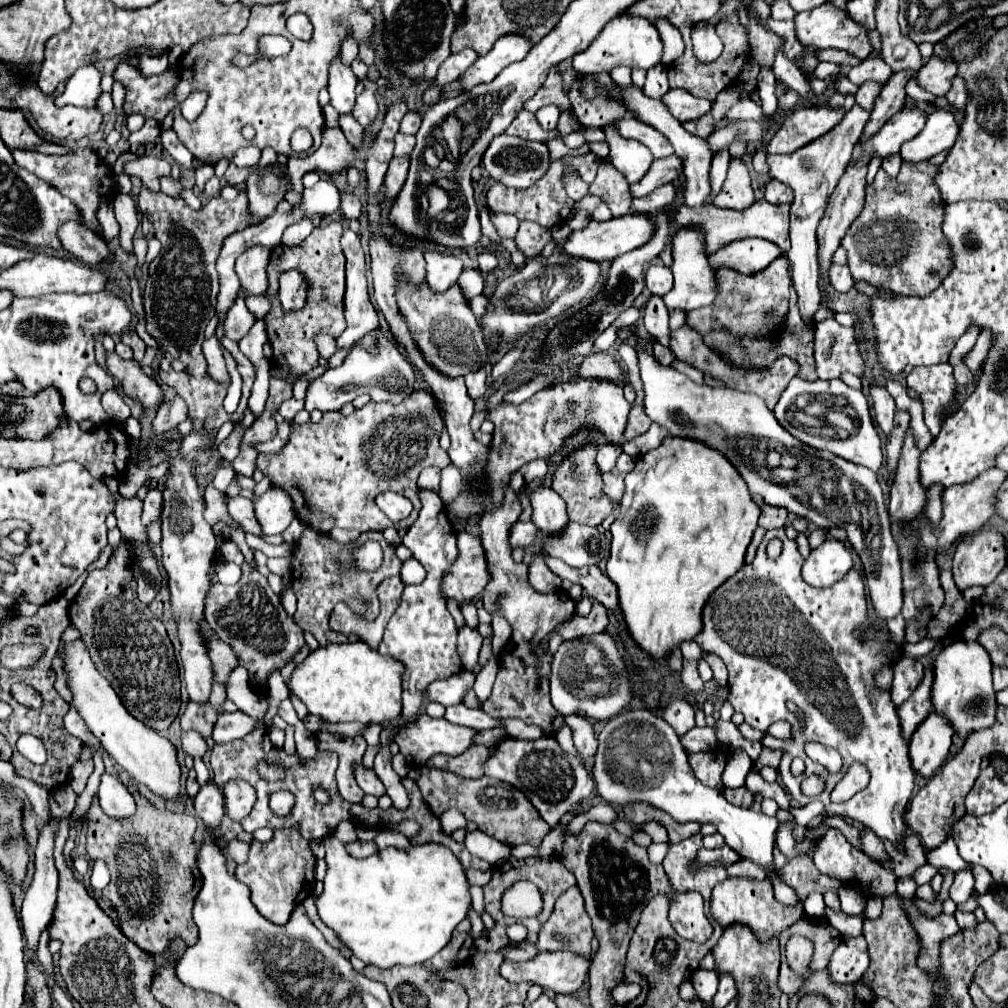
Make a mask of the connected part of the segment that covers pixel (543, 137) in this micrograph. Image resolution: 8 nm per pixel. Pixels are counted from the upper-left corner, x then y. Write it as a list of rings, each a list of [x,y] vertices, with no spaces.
[[[524,108],[518,112],[514,122],[504,130],[504,134],[518,136],[518,138],[524,138],[524,140],[538,140],[538,142],[548,142],[548,140],[560,136],[558,130],[554,130],[554,132],[542,130],[540,124],[536,122],[536,116],[532,112],[526,112]]]

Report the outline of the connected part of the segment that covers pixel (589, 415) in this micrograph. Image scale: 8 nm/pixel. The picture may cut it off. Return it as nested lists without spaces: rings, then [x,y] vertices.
[[[608,380],[562,382],[562,384],[556,384],[556,386],[550,386],[546,390],[536,392],[532,398],[528,398],[526,402],[522,402],[518,406],[506,406],[506,404],[494,406],[490,410],[488,420],[492,420],[496,424],[496,428],[494,428],[494,438],[492,438],[492,444],[490,444],[490,462],[488,462],[488,468],[486,468],[486,472],[490,474],[488,490],[494,498],[494,502],[502,502],[502,484],[510,482],[510,474],[514,470],[518,470],[522,464],[526,464],[534,458],[544,458],[546,460],[548,456],[554,456],[556,452],[560,452],[562,440],[572,436],[582,426],[592,426],[592,428],[600,430],[606,436],[606,440],[620,442],[622,434],[624,434],[624,428],[626,428],[628,410],[630,410],[630,404],[622,396],[622,388],[616,386],[614,382],[608,382]]]

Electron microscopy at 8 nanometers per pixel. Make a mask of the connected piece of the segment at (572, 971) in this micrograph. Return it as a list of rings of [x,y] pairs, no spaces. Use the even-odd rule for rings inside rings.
[[[540,952],[530,962],[502,962],[500,974],[514,984],[530,982],[556,994],[572,994],[584,984],[590,960],[570,952]]]

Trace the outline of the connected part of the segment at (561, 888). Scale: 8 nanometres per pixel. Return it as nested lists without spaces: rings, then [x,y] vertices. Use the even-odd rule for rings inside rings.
[[[532,856],[532,858],[524,858],[524,860],[506,860],[506,862],[498,864],[498,866],[494,866],[492,870],[494,870],[492,880],[484,886],[484,908],[486,908],[486,912],[494,918],[496,924],[494,924],[492,930],[484,930],[484,932],[474,940],[474,944],[470,946],[470,952],[492,952],[492,950],[484,950],[484,938],[488,938],[488,942],[492,940],[492,942],[498,944],[498,946],[508,944],[506,928],[508,928],[510,924],[518,922],[518,920],[500,914],[500,902],[502,902],[502,894],[504,894],[504,892],[508,890],[508,886],[512,886],[514,882],[518,882],[518,880],[534,882],[534,884],[540,888],[540,894],[542,894],[544,898],[550,898],[550,914],[552,914],[552,910],[554,910],[554,902],[556,902],[570,886],[576,884],[574,874],[558,860],[558,856],[550,856],[550,860],[544,858],[544,856]]]

